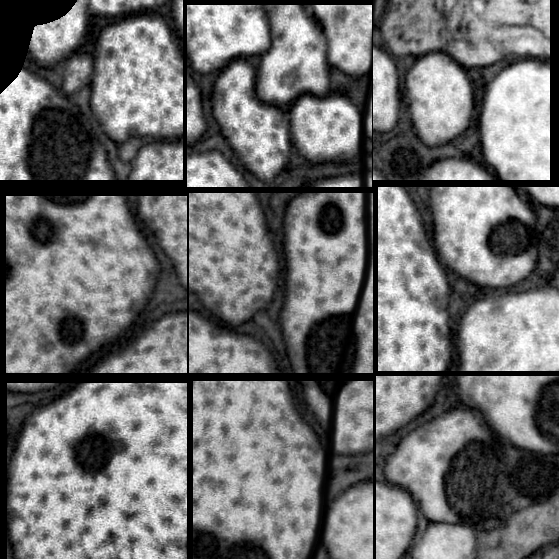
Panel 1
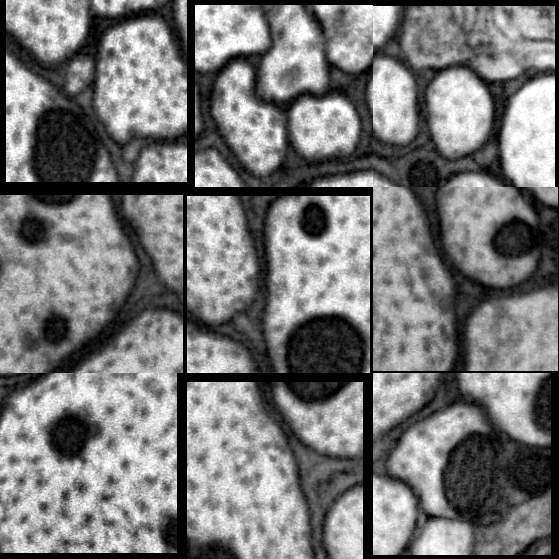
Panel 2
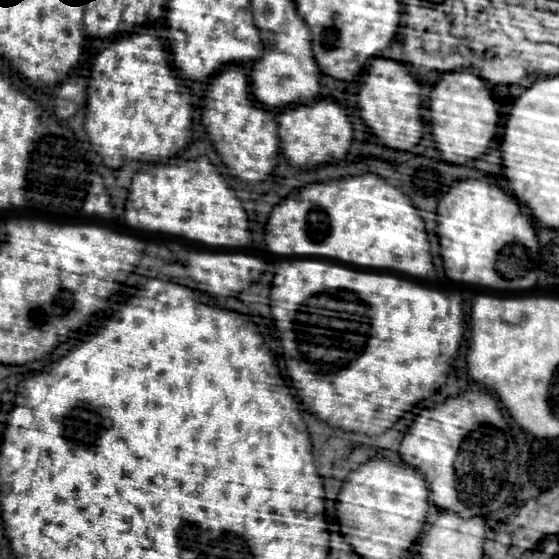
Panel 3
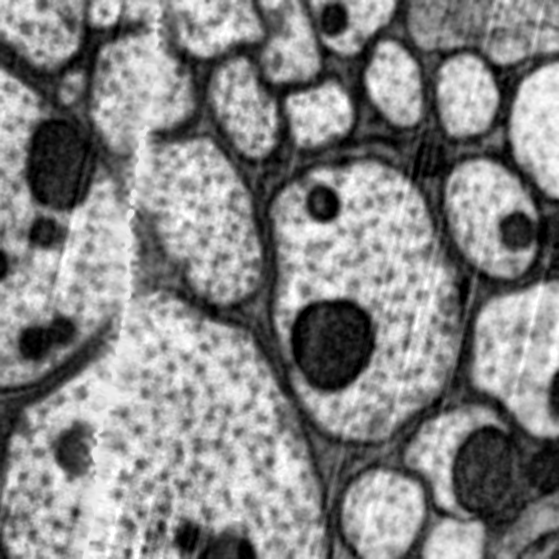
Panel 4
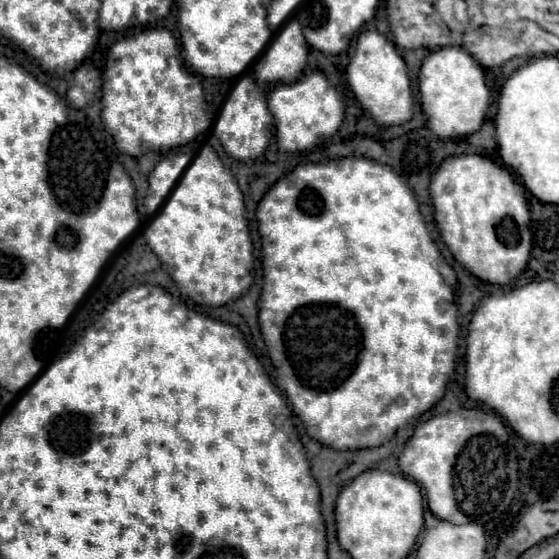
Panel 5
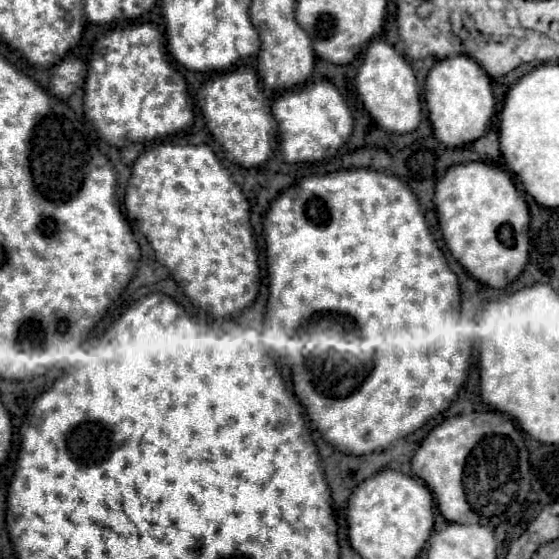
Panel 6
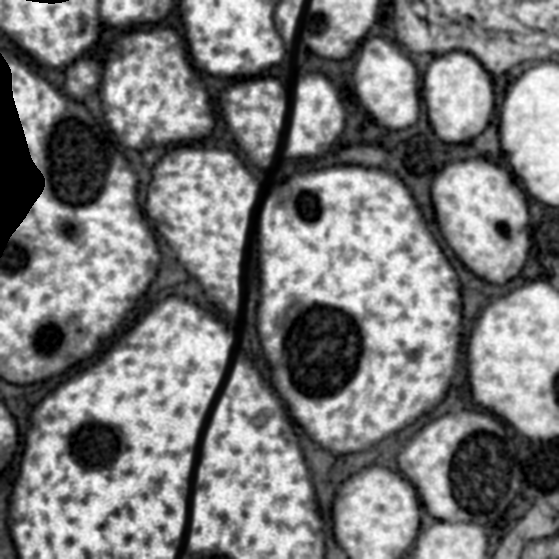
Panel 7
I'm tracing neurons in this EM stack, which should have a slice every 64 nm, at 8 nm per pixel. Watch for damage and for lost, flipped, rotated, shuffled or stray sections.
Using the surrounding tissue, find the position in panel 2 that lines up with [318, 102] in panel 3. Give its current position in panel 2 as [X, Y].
[328, 95]

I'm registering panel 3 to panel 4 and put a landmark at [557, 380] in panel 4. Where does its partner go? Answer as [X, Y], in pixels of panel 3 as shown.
[558, 371]

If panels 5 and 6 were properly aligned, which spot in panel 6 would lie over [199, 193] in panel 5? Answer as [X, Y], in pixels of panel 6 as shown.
[202, 200]

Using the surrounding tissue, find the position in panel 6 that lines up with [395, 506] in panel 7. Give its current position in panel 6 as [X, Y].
[410, 508]

